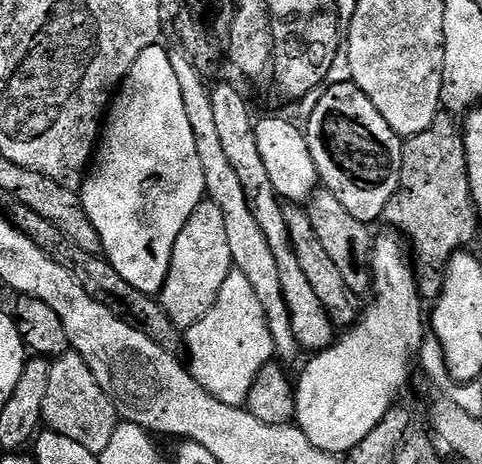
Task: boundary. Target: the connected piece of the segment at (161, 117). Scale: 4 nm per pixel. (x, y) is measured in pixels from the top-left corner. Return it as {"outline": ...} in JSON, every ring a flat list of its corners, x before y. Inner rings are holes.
{"outline":[[157,45,142,49,142,57,134,61,106,112,94,162,78,192,88,220,100,238,104,258,122,273,123,279,134,285,134,289,153,297,159,296,164,288,174,241,178,241,182,225,190,221,190,213,206,199,206,177,202,177,198,148,194,146,194,129,190,129,178,76,174,73,174,65,170,65,168,53,167,46]]}

